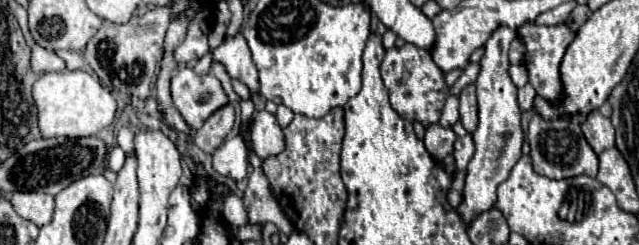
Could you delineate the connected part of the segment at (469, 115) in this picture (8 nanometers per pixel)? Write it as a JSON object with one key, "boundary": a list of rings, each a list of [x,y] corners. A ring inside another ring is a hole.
{"boundary":[[[474,84],[464,86],[460,92],[460,122],[472,134],[478,124],[478,108],[476,108],[476,88]]]}

